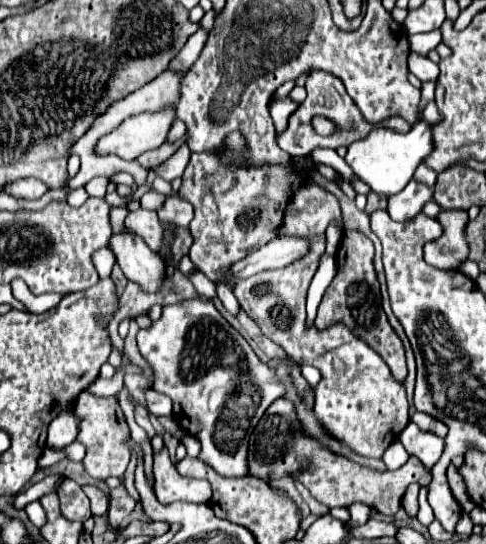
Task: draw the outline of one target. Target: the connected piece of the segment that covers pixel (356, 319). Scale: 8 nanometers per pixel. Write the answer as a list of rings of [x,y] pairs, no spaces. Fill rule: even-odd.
[[[345,231],[341,241],[343,243],[339,245],[339,251],[337,251],[337,275],[323,295],[323,301],[317,311],[315,327],[327,329],[335,323],[343,323],[345,327],[349,327],[349,331],[353,335],[357,335],[373,351],[377,351],[383,357],[383,361],[389,365],[393,377],[399,383],[403,383],[407,377],[405,351],[403,351],[401,339],[395,335],[395,331],[389,325],[385,311],[381,307],[379,283],[377,283],[375,269],[373,269],[373,243],[357,231]]]

